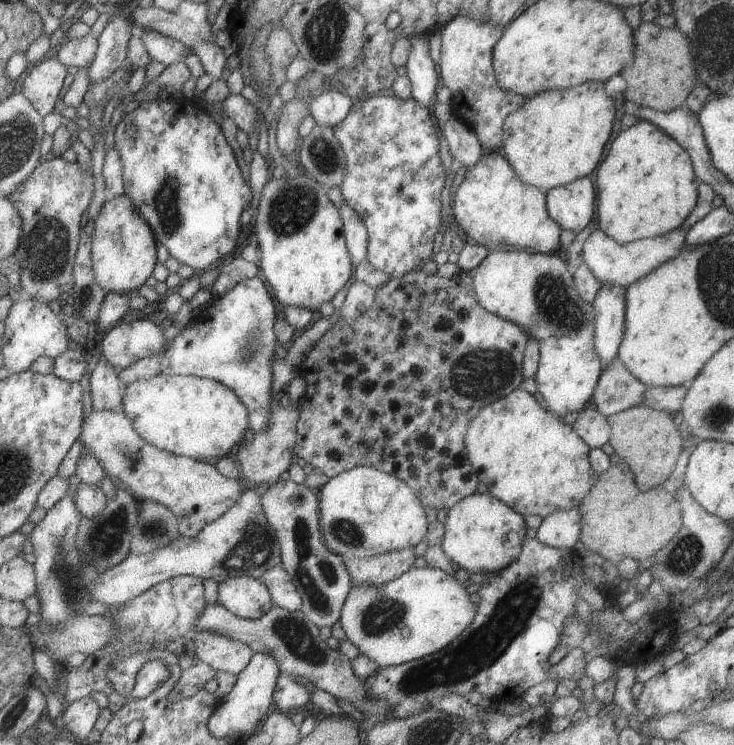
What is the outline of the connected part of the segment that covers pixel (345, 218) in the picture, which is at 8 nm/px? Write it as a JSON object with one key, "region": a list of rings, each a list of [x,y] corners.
{"region":[[[341,206],[338,210],[343,222],[343,238],[351,259],[351,266],[357,266],[366,258],[367,230],[363,221],[349,206]]]}

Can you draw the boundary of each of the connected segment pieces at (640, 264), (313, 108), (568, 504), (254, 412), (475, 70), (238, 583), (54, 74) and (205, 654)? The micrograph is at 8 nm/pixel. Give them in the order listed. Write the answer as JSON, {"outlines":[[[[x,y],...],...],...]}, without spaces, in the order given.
{"outlines":[[[[677,228],[671,232],[657,237],[639,239],[625,244],[617,244],[611,240],[601,229],[591,232],[582,246],[582,263],[591,270],[597,282],[609,284],[609,286],[629,286],[632,282],[639,280],[642,276],[655,270],[659,264],[675,258],[675,254],[684,248],[685,230]]],[[[330,88],[311,100],[309,113],[315,124],[333,128],[349,114],[351,106],[353,106],[352,98]]],[[[521,387],[480,408],[477,416],[469,422],[463,440],[469,464],[486,492],[523,517],[537,515],[545,518],[557,509],[578,508],[598,477],[588,460],[590,448],[587,444],[559,415],[541,408],[533,395]]],[[[260,275],[239,280],[231,290],[227,290],[221,296],[212,297],[205,308],[197,314],[193,314],[183,330],[165,344],[165,350],[161,354],[151,354],[149,358],[141,358],[133,364],[122,368],[118,373],[119,382],[123,386],[135,382],[135,380],[147,380],[158,374],[163,376],[189,375],[192,377],[216,380],[223,386],[231,389],[239,402],[245,406],[248,416],[249,428],[253,434],[261,432],[267,426],[269,410],[271,410],[271,360],[275,358],[277,338],[273,332],[275,318],[275,304],[269,296],[263,279]]],[[[457,16],[437,30],[441,38],[437,62],[440,85],[445,85],[451,92],[452,116],[473,130],[484,154],[500,152],[503,120],[526,101],[523,96],[499,88],[493,74],[492,48],[501,38],[503,29],[491,22],[477,24],[473,18]]],[[[231,577],[218,584],[217,602],[231,614],[243,619],[257,619],[272,606],[265,584],[254,577]]],[[[46,56],[25,74],[21,86],[22,93],[29,99],[35,112],[42,117],[52,112],[63,86],[63,78],[68,72],[70,70],[65,68],[57,58]]],[[[199,630],[189,637],[193,641],[193,652],[197,660],[211,666],[213,670],[221,670],[227,674],[239,674],[254,653],[250,646],[241,641],[231,640],[209,630]]]]}

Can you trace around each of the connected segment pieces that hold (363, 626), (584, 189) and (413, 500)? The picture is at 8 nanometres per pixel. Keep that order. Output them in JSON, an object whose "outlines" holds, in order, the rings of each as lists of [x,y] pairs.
{"outlines":[[[[411,567],[387,584],[352,586],[341,607],[338,621],[344,630],[345,638],[354,644],[363,656],[370,658],[377,666],[388,667],[423,658],[445,648],[471,624],[475,611],[476,606],[469,601],[465,587],[459,584],[453,575],[449,576],[443,570],[433,567]]],[[[587,176],[550,188],[545,191],[547,214],[561,229],[572,230],[576,234],[591,221],[595,195]]],[[[353,467],[319,488],[319,522],[327,548],[343,558],[369,558],[413,548],[425,539],[427,520],[419,499],[402,480],[373,467]]]]}

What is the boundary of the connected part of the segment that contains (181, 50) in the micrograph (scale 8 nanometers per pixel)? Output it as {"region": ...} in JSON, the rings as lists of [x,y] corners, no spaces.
{"region":[[[132,26],[131,32],[133,36],[141,38],[143,48],[147,50],[149,56],[155,62],[163,62],[165,65],[176,63],[185,60],[191,53],[190,47],[182,42],[176,41],[173,38],[167,38],[153,32],[153,30],[143,30],[139,26]]]}

